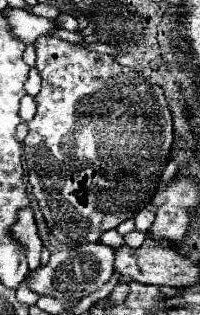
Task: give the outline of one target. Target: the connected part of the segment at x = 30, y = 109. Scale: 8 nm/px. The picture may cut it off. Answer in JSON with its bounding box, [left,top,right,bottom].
[21,95,35,121]

